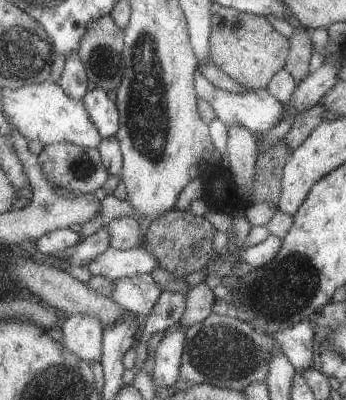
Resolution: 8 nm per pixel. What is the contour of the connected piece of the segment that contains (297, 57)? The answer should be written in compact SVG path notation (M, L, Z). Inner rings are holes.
M298 27L287 38L288 54L283 69L293 76L296 84L308 73L308 61L312 54L309 34L310 31Z

